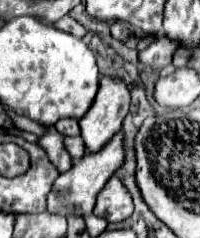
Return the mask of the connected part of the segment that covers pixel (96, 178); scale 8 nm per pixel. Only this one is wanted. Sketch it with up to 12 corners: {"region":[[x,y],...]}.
{"region":[[124,134],[62,172],[48,212],[92,214],[96,194],[122,166]]}

